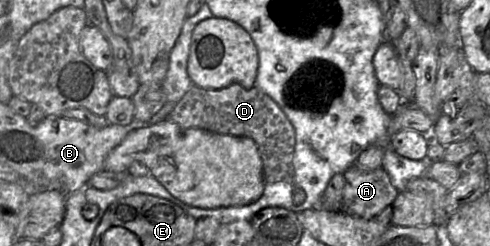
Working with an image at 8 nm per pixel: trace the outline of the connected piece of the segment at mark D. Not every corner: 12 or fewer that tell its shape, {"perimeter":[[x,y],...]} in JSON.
{"perimeter":[[192,85],[168,119],[252,139],[265,183],[293,175],[294,127],[257,86]]}

